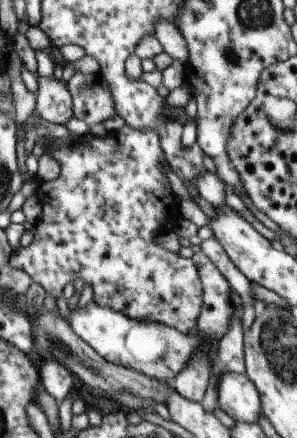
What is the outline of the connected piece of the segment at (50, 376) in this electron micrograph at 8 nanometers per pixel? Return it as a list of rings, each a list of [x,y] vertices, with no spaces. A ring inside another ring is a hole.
[[[55,359],[39,360],[38,371],[43,385],[43,390],[58,403],[67,396],[67,392],[71,390],[73,384],[72,374],[63,368],[62,364]]]

